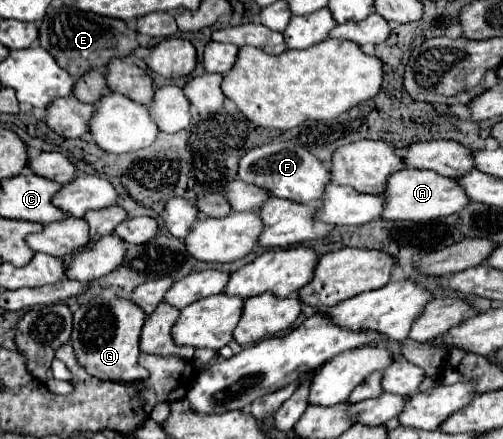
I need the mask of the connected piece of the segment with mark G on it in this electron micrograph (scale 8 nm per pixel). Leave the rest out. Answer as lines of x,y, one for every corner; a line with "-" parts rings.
98,298
90,300
86,306
80,306
74,312
74,328
70,336
70,344
74,348
76,360
84,370
96,378
134,384
148,378
148,372
138,364
138,340
140,326
144,326
146,314
130,300
118,298
110,302
100,302

